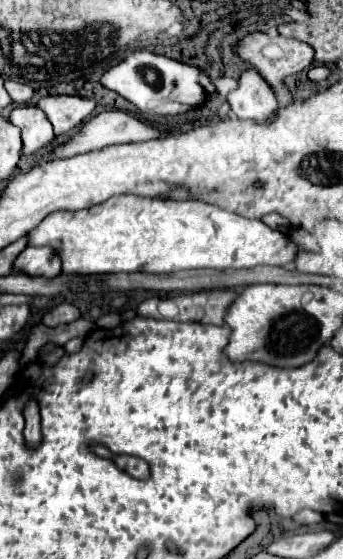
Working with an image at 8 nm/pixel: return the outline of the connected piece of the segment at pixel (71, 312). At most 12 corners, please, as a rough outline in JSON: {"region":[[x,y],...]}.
{"region":[[67,302],[45,312],[43,324],[55,328],[81,316],[77,306]]}

